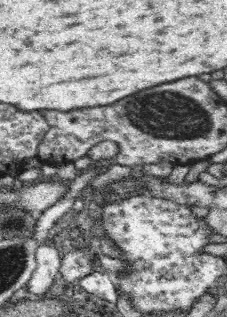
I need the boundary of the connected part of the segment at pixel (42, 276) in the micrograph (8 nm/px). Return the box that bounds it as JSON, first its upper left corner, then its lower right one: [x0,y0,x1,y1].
[25,242,61,298]

